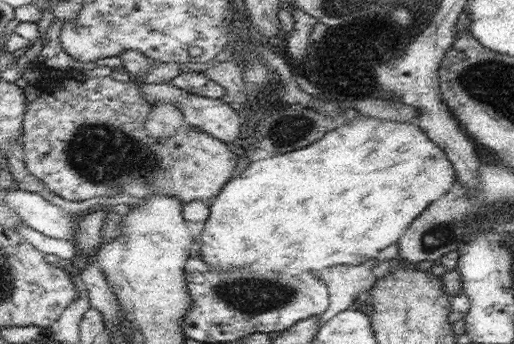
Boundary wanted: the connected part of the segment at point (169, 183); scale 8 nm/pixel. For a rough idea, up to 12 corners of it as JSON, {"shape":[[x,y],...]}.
{"shape":[[43,66],[23,161],[74,201],[215,198],[239,157],[155,142],[138,80]]}

